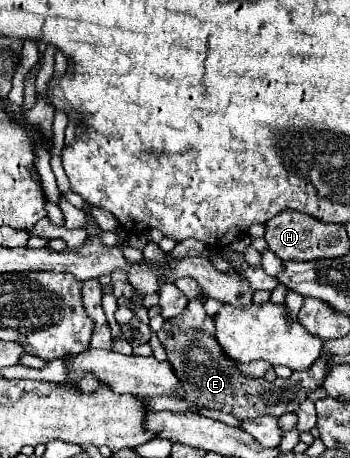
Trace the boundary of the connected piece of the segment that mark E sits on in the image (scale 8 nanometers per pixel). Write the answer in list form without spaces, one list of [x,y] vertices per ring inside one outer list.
[[[170,320],[162,326],[158,332],[160,342],[166,348],[168,362],[172,364],[176,376],[180,378],[184,386],[184,400],[200,404],[208,410],[220,410],[220,412],[230,412],[240,420],[250,420],[258,416],[282,416],[286,412],[296,412],[300,402],[306,400],[310,392],[314,392],[322,382],[326,380],[326,374],[330,372],[330,360],[334,354],[322,352],[322,356],[302,372],[292,372],[290,378],[276,378],[268,382],[266,378],[250,378],[240,374],[230,362],[226,360],[226,354],[220,350],[218,342],[212,340],[210,334],[206,332],[180,332],[178,328],[172,326]]]

